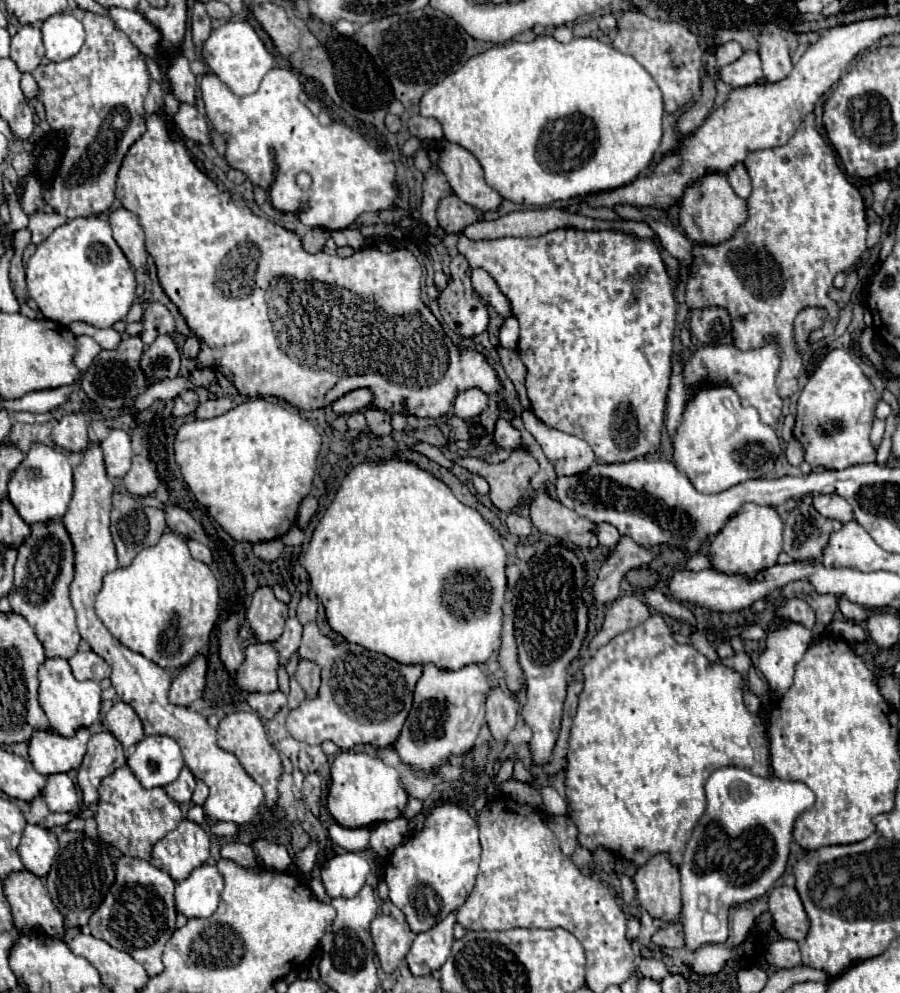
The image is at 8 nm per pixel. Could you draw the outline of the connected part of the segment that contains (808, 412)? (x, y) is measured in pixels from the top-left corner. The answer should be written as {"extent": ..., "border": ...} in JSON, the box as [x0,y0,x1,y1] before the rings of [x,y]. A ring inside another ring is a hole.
{"extent":[794,348,878,470],"border":[[[836,348],[826,354],[814,374],[808,378],[796,412],[794,438],[804,446],[804,460],[812,468],[842,470],[854,464],[876,460],[876,450],[870,442],[870,428],[878,404],[872,382],[864,376],[850,352]],[[832,426],[832,430],[828,430]]]}

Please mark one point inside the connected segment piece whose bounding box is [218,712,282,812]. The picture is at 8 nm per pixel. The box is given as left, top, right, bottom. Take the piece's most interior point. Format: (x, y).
(242, 733)

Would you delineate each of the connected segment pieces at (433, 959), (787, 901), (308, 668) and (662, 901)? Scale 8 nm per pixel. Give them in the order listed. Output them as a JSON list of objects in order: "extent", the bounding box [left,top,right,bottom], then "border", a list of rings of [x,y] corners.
[{"extent":[406,912,456,976],"border":[[[456,912],[446,916],[434,928],[422,934],[416,934],[412,948],[406,956],[410,972],[414,976],[428,976],[432,970],[438,970],[446,962],[454,942],[454,936],[452,936],[454,922],[456,922]]]},{"extent":[768,886,810,942],"border":[[[776,886],[768,896],[768,910],[782,938],[802,942],[808,936],[810,922],[796,888]]]},{"extent":[296,660,320,698],"border":[[[300,660],[296,668],[296,680],[304,688],[308,698],[314,698],[320,688],[320,668],[310,660]]]},{"extent":[632,854,680,922],"border":[[[656,854],[632,876],[636,886],[636,900],[658,920],[674,922],[680,918],[680,874],[672,866],[668,854]]]}]

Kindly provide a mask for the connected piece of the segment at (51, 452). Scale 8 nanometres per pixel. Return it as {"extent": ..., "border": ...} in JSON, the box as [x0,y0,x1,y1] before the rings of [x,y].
{"extent":[8,442,72,524],"border":[[[34,442],[22,464],[18,464],[8,480],[8,498],[26,524],[60,520],[72,500],[72,466],[68,456],[58,448]]]}

